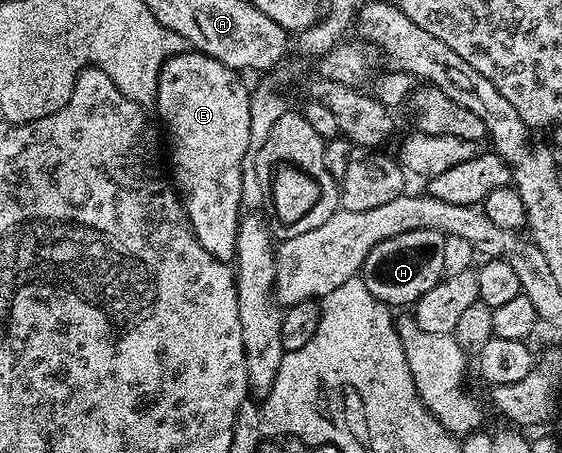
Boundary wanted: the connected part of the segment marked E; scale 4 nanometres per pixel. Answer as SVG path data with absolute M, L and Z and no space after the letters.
M196 51L176 53L171 59L165 61L165 66L161 69L161 74L157 80L157 99L155 102L155 110L157 109L162 123L165 124L166 131L169 132L169 157L173 160L171 181L180 196L182 205L185 207L185 213L189 217L189 225L193 228L193 234L197 236L203 249L212 257L228 262L232 262L237 256L237 224L243 212L241 203L243 171L241 168L243 167L243 159L249 150L249 139L251 137L251 103L249 102L251 89L250 86L247 87L241 82L241 77L242 74L238 70L211 59L206 53L198 53Z

